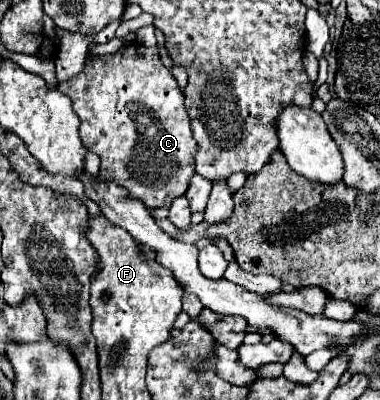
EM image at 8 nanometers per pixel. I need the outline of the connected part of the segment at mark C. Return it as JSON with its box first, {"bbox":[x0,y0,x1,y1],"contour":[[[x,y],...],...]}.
{"bbox":[58,43,196,209],"contour":[[[130,43],[124,51],[114,55],[88,55],[84,69],[58,85],[58,91],[72,99],[72,107],[80,117],[80,139],[100,157],[100,181],[118,183],[128,191],[128,197],[140,199],[148,209],[170,207],[176,197],[182,197],[194,177],[196,143],[192,139],[192,125],[184,105],[184,93],[174,75],[160,61],[156,47]]]}

